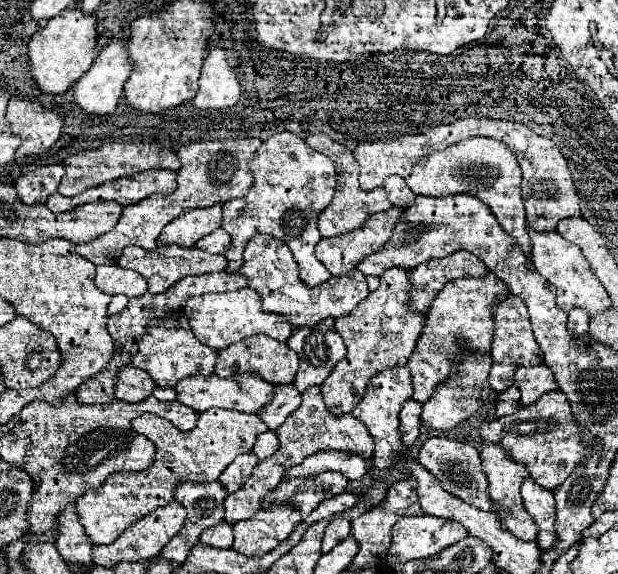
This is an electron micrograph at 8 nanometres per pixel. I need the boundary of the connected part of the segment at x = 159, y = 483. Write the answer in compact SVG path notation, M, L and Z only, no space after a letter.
M213 408L199 414L199 422L193 430L181 432L169 420L157 414L141 414L131 422L135 432L145 434L157 446L155 462L143 472L113 472L105 484L89 494L83 494L77 506L81 526L93 544L111 544L133 522L141 520L159 506L173 500L173 490L181 482L213 482L219 474L239 456L251 452L259 434L269 428L257 414L245 414L237 410Z

